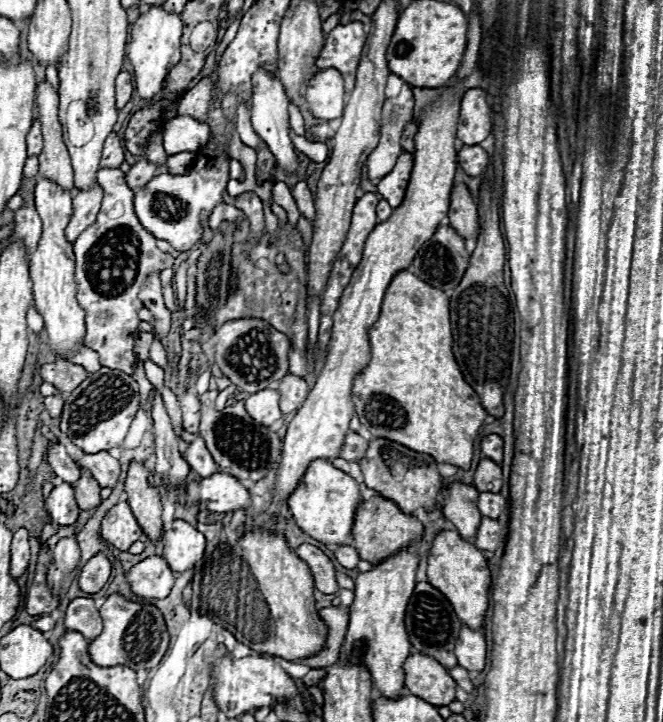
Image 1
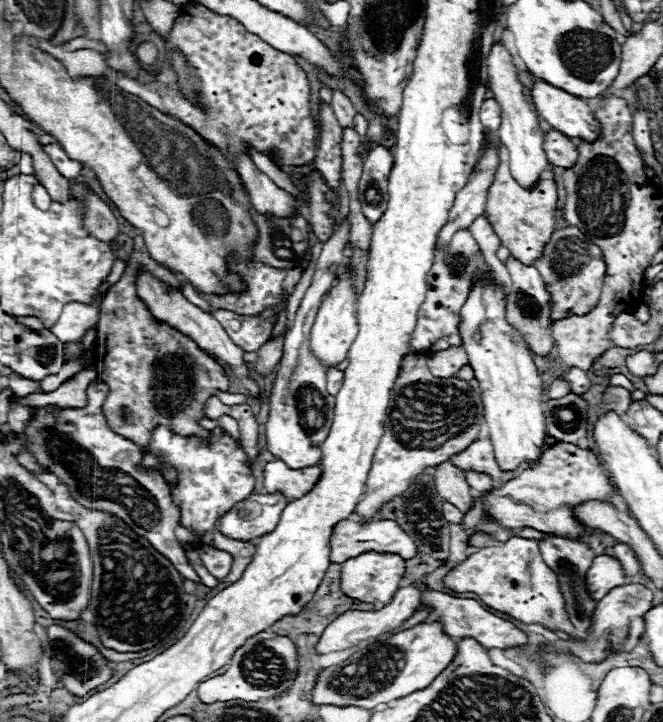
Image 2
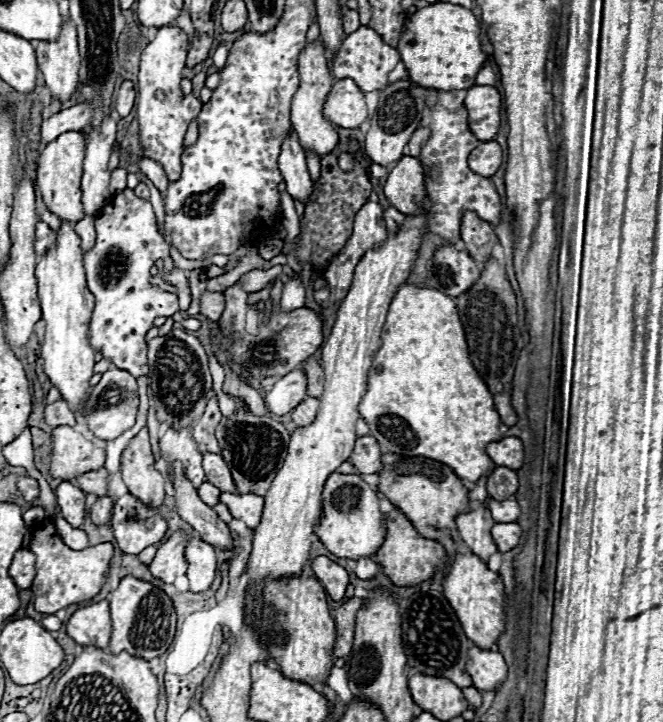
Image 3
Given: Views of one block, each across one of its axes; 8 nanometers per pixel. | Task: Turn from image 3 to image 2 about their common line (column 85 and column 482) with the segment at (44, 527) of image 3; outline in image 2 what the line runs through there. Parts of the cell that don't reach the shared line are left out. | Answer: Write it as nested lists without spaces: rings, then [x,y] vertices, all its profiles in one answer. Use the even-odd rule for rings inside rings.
[[[514,536],[498,546],[482,548],[480,552],[470,554],[458,566],[458,570],[450,572],[444,584],[456,592],[474,592],[486,606],[510,614],[520,622],[540,624],[544,628],[562,630],[570,636],[576,636],[574,626],[570,624],[564,608],[564,596],[560,592],[558,578],[538,554],[536,540]]]

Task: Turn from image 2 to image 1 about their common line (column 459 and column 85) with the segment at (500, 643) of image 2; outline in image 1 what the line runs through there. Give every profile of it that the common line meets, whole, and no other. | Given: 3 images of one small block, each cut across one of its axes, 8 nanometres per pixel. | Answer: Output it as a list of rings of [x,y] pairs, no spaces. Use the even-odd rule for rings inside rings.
[[[74,598],[66,608],[66,628],[80,632],[86,640],[92,640],[102,630],[102,618],[94,600],[90,598]]]

